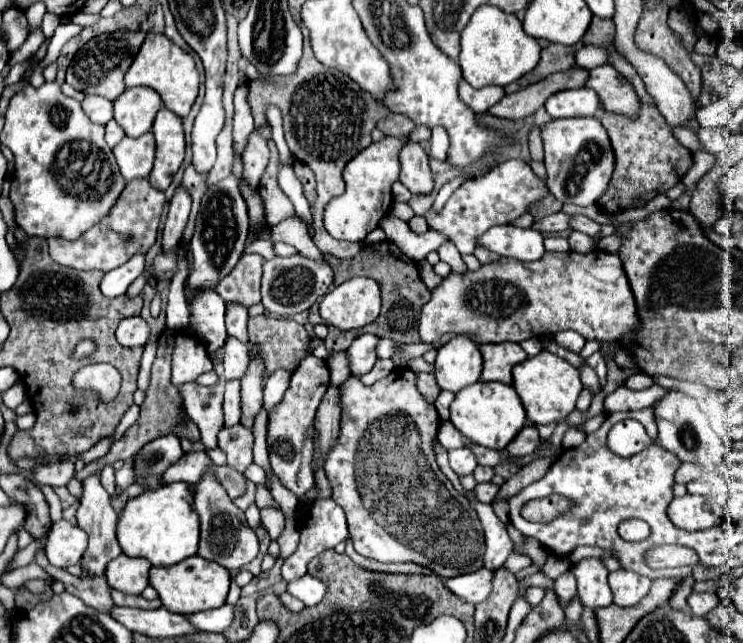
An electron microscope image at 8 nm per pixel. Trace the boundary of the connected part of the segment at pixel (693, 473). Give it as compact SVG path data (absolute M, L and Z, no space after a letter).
M682 464L678 470L676 470L676 482L680 482L680 484L688 484L688 482L692 482L692 480L696 480L696 478L700 478L700 468L698 468L698 464Z

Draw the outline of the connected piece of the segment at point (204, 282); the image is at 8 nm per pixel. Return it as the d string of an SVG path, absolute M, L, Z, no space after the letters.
M234 176L220 180L210 186L202 196L202 206L196 218L196 230L190 240L190 252L194 256L194 272L188 276L188 286L192 288L212 288L222 276L226 276L242 256L248 242L248 212L242 194L238 192L238 182Z

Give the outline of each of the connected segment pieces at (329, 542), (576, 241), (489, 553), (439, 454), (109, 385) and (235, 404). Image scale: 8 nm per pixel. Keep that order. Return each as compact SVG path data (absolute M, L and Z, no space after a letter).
M316 500L312 504L312 510L306 514L304 522L302 522L302 528L300 528L300 544L296 548L296 552L284 560L282 564L282 578L286 582L292 582L292 580L298 580L306 574L306 566L308 562L318 556L320 552L328 550L328 548L336 548L336 544L340 544L342 540L348 538L348 524L346 524L346 514L344 510L340 510L340 506L334 502L334 500Z
M572 232L570 238L568 238L568 242L570 242L570 248L572 248L574 252L580 252L580 254L592 252L592 250L596 248L594 238L590 238L590 236L582 234L582 232Z
M474 504L478 518L484 526L484 536L486 536L486 554L484 554L484 568L496 570L504 566L506 558L514 552L514 542L510 540L506 532L506 524L498 520L498 516L492 512L488 504Z
M434 440L434 454L436 454L436 462L438 462L440 470L446 474L446 478L454 484L454 488L456 488L458 492L466 494L466 490L464 490L464 488L460 486L460 482L458 482L458 476L454 474L454 470L452 470L450 464L448 464L448 450L446 450L438 440Z
M88 364L80 368L72 380L74 380L72 386L76 390L96 392L100 402L106 402L106 404L114 402L122 384L122 376L112 364Z
M230 380L225 386L224 426L232 427L240 422L240 380Z

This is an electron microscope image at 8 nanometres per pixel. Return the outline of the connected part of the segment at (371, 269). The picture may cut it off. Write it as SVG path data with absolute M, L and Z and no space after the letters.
M384 240L384 242L364 246L360 250L360 254L354 256L352 260L340 260L340 258L334 258L330 254L326 254L324 260L334 270L334 286L342 284L342 280L348 280L354 276L366 276L366 278L374 278L382 290L382 312L372 324L368 324L360 330L340 330L336 326L330 328L330 334L324 340L324 346L330 354L346 350L352 344L352 340L364 332L384 336L384 338L392 338L398 342L420 342L418 316L420 316L420 308L426 304L426 300L430 300L430 290L426 288L426 284L420 278L418 264L414 260L404 258L400 248L394 242Z

